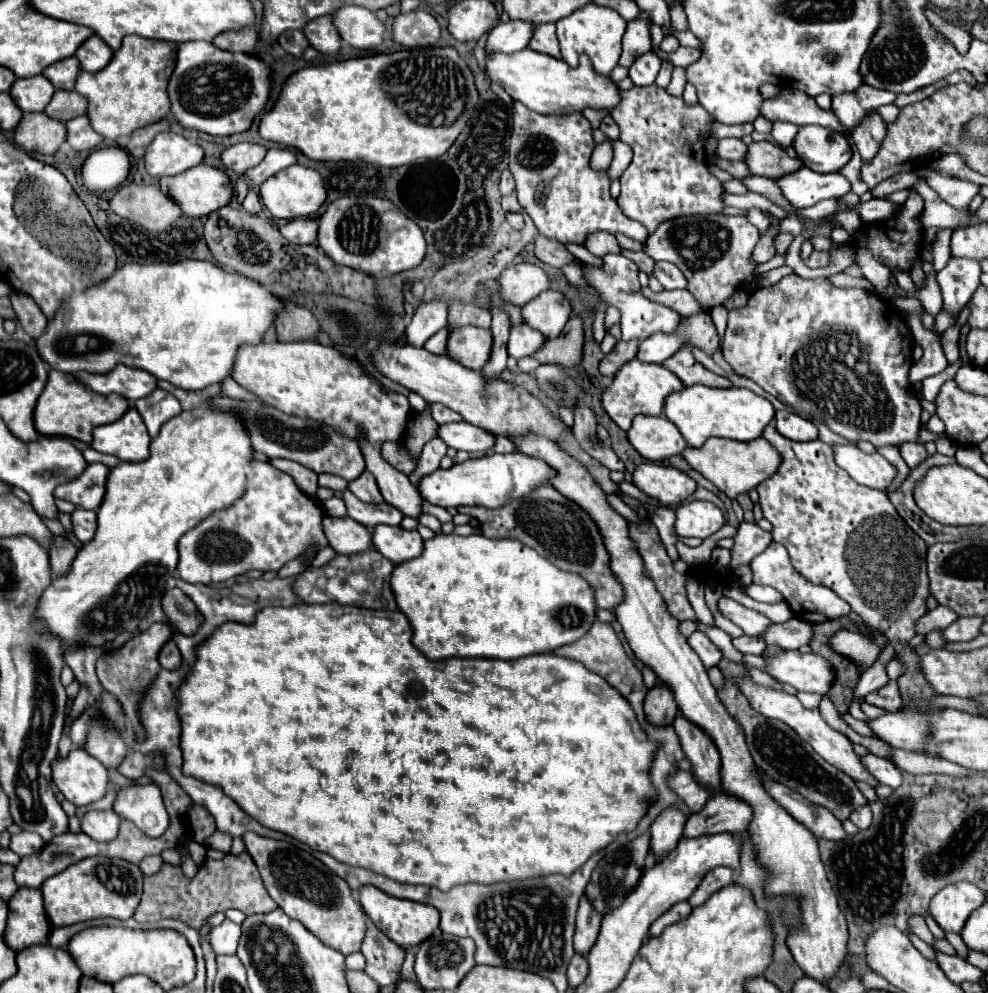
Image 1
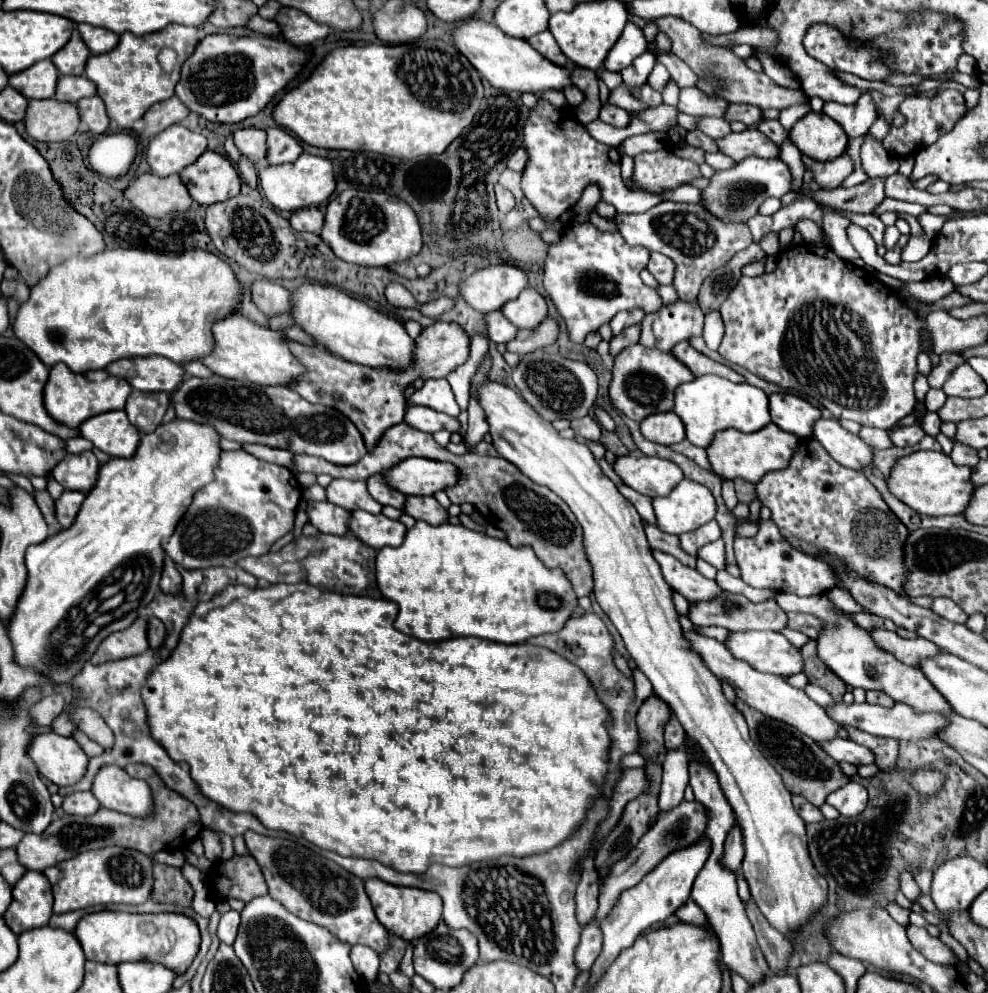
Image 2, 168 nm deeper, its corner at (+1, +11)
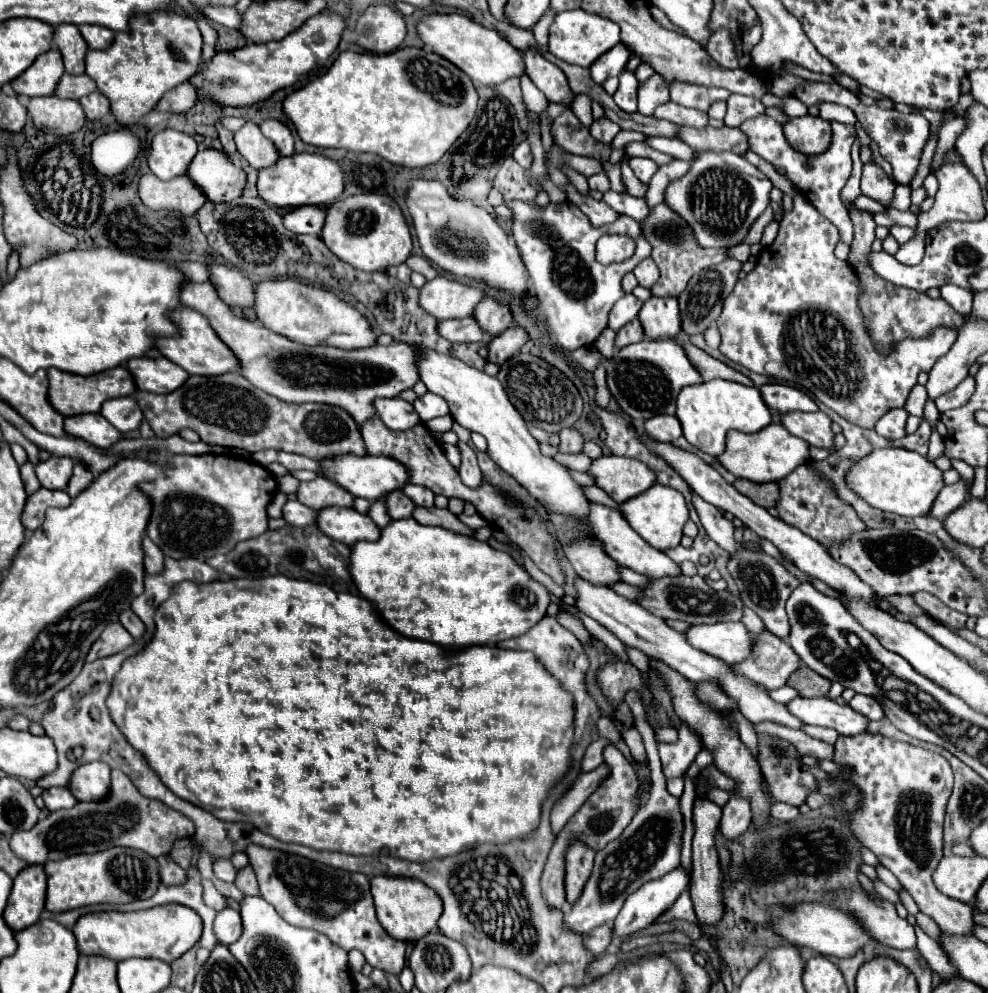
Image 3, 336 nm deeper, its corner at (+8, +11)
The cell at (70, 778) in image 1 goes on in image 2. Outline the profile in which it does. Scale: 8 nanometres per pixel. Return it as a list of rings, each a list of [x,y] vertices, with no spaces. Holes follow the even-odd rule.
[[[53,732],[37,734],[27,746],[37,772],[57,786],[71,786],[79,782],[87,770],[89,758],[73,738]]]

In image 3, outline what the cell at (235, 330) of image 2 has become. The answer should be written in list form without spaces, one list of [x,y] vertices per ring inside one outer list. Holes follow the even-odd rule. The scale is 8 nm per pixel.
[[[180,308],[180,312],[176,312],[176,324],[180,324],[182,336],[176,340],[160,340],[160,344],[156,346],[168,360],[182,366],[188,374],[218,376],[226,372],[240,372],[240,362],[236,354],[220,340],[206,316],[200,316],[200,312],[190,308]]]

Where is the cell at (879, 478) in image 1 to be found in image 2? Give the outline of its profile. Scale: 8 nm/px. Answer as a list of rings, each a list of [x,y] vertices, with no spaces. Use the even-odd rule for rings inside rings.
[[[819,418],[813,424],[813,438],[817,438],[841,466],[861,470],[873,460],[871,448],[859,436],[847,432],[835,418]]]

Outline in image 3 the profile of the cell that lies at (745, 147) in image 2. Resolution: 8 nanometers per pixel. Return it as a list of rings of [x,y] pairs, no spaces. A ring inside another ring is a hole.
[[[680,128],[680,134],[678,134],[680,140],[684,140],[686,144],[692,146],[712,146],[712,148],[694,148],[696,152],[734,152],[734,154],[746,154],[750,150],[750,142],[748,142],[748,136],[740,130],[740,128],[702,128],[702,130],[696,130],[696,128]]]

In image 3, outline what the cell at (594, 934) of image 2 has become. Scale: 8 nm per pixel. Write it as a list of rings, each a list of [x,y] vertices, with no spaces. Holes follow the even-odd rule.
[[[608,924],[598,926],[598,928],[590,930],[588,934],[582,934],[584,948],[586,948],[586,950],[590,950],[596,958],[598,958],[598,956],[602,956],[602,954],[606,954],[606,948],[608,948],[610,940],[612,940],[612,930],[610,930],[610,926],[608,926]]]

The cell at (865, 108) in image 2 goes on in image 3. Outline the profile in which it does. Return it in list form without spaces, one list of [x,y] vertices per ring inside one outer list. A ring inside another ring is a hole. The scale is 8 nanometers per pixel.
[[[762,114],[756,116],[752,120],[746,120],[740,130],[748,136],[750,140],[750,148],[752,152],[756,152],[758,156],[762,156],[764,160],[768,160],[770,164],[774,164],[776,168],[784,170],[786,176],[794,182],[794,186],[808,196],[808,200],[812,202],[812,206],[832,224],[836,224],[838,232],[840,232],[840,240],[848,246],[852,246],[854,240],[854,230],[852,230],[852,222],[850,216],[840,200],[840,190],[844,188],[846,180],[850,178],[852,172],[852,160],[850,160],[850,146],[856,140],[856,128],[850,124],[842,124],[842,122],[832,122],[832,144],[830,148],[820,154],[820,156],[806,156],[802,152],[796,152],[790,144],[786,144],[786,138],[782,134],[782,124],[776,122],[774,118]]]

